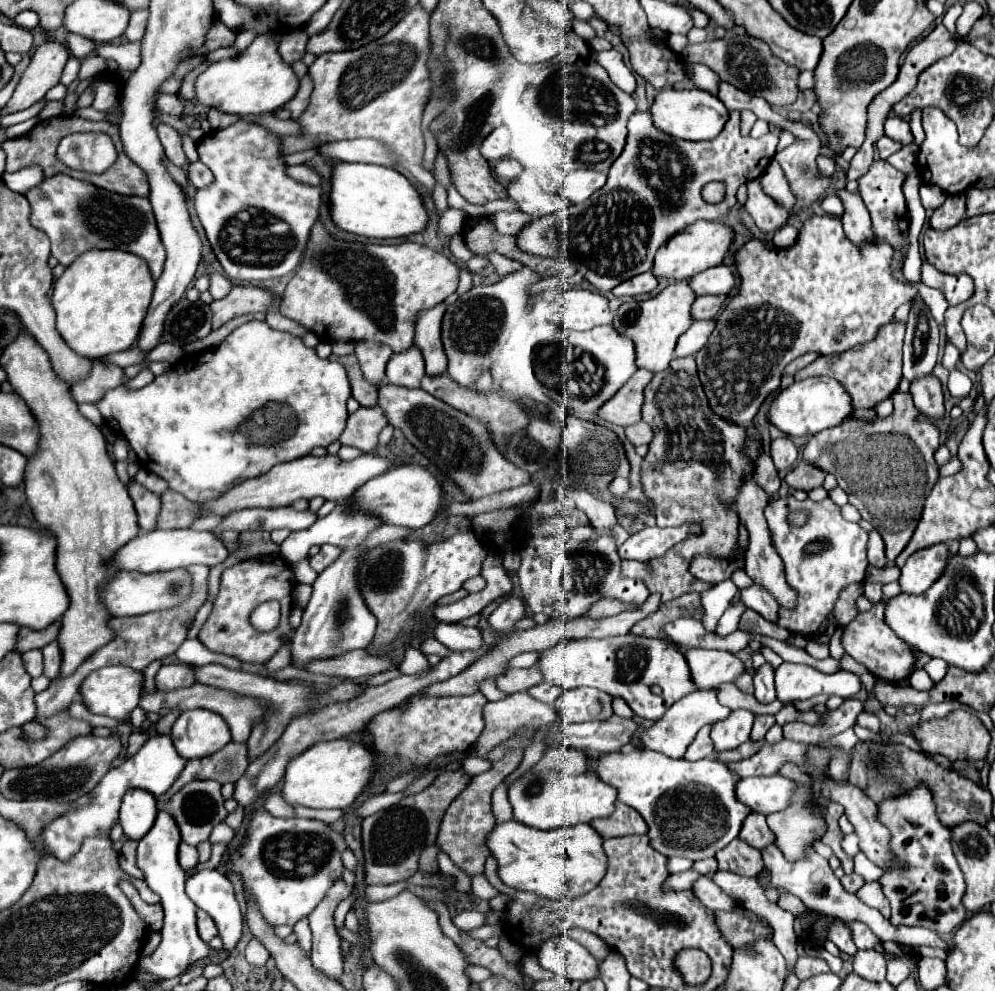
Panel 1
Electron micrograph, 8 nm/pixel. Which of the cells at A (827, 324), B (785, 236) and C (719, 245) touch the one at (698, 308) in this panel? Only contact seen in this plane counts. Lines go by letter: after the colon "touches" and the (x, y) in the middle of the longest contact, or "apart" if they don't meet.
A: touches (721, 307)
B: apart
C: apart

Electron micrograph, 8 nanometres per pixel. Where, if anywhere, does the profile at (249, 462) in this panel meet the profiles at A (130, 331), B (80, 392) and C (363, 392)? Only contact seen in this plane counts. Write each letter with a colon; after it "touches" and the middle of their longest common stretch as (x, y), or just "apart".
A: apart
B: touches (108, 391)
C: touches (346, 373)

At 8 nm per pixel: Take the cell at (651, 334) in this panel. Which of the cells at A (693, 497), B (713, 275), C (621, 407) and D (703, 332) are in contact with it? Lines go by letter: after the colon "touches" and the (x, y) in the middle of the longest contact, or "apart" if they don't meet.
A: touches (666, 367)
B: touches (691, 288)
C: touches (647, 369)
D: touches (679, 336)

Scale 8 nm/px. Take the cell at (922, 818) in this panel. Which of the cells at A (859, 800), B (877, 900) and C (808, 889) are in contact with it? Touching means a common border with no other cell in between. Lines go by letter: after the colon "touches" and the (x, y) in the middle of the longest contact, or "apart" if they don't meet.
A: touches (886, 828)
B: touches (886, 898)
C: touches (916, 925)

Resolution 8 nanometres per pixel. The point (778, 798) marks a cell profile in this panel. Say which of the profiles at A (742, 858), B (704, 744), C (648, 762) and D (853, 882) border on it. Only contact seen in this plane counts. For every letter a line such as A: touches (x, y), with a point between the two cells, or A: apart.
A: apart
B: apart
C: touches (738, 799)
D: apart

